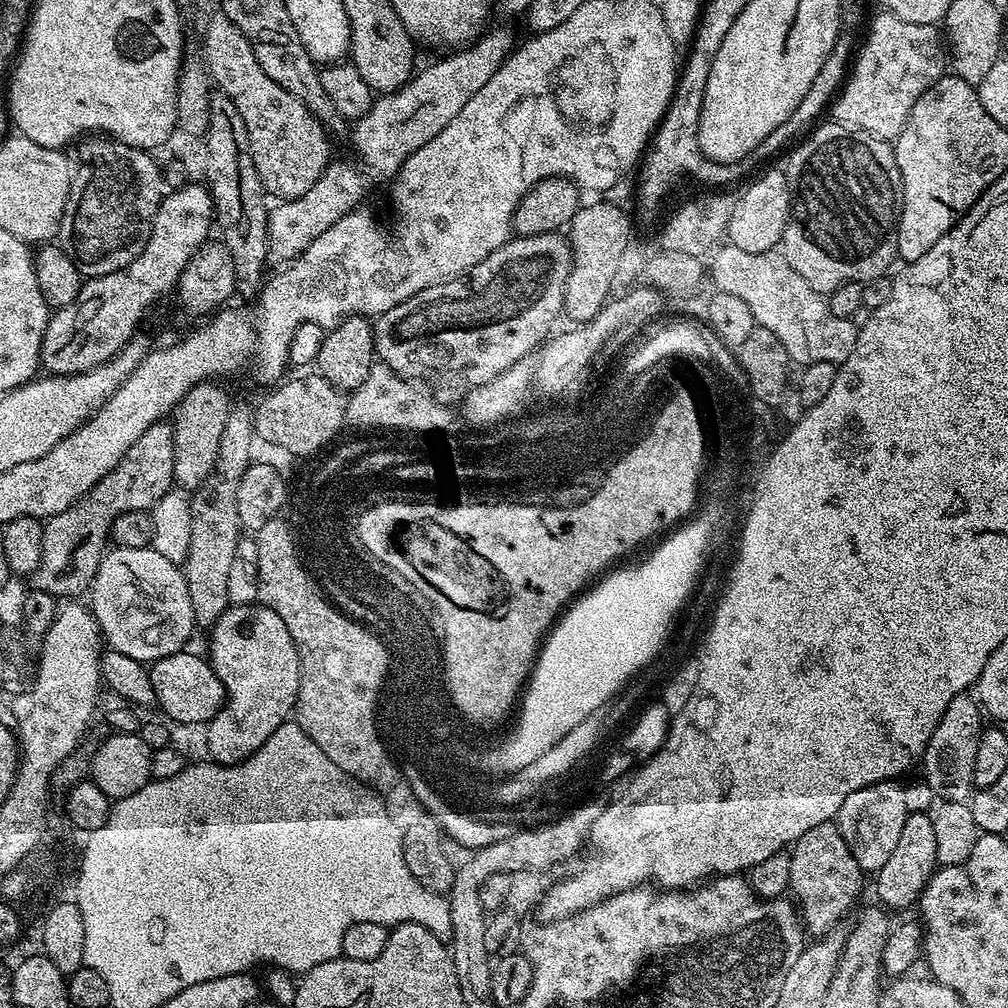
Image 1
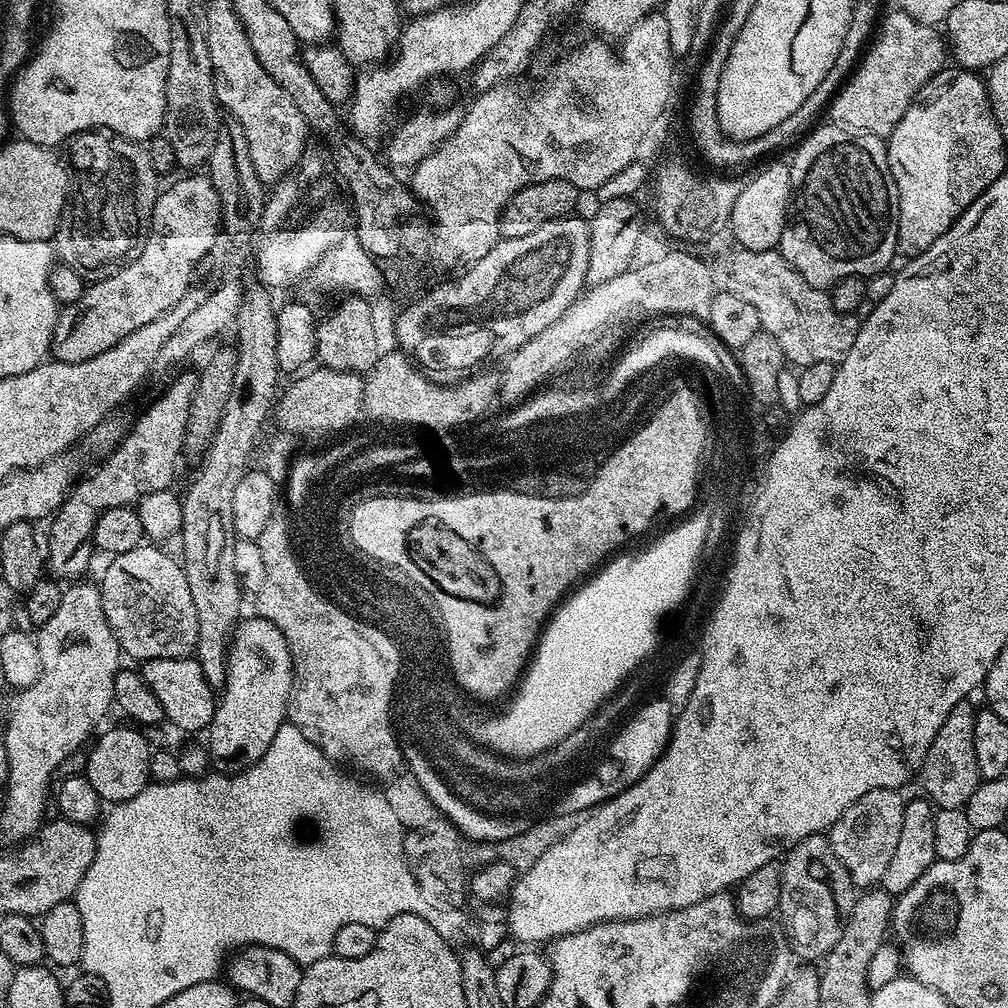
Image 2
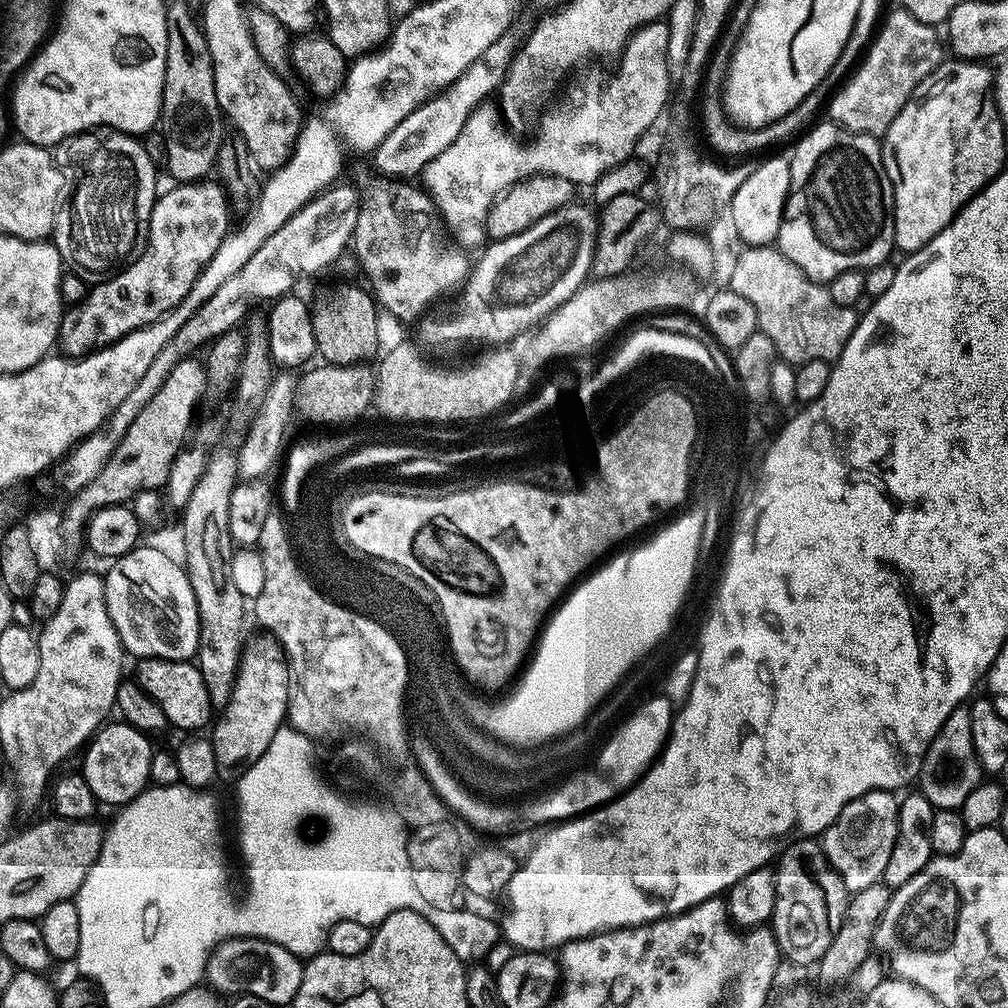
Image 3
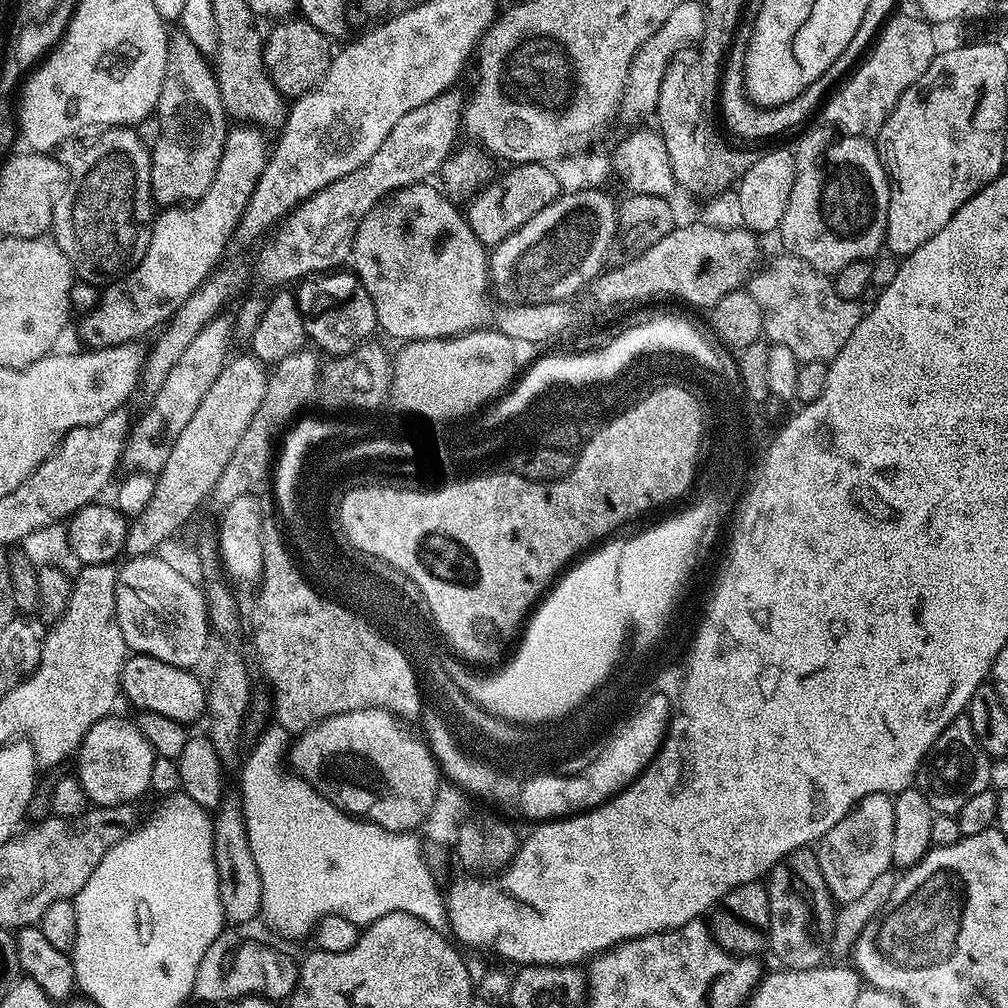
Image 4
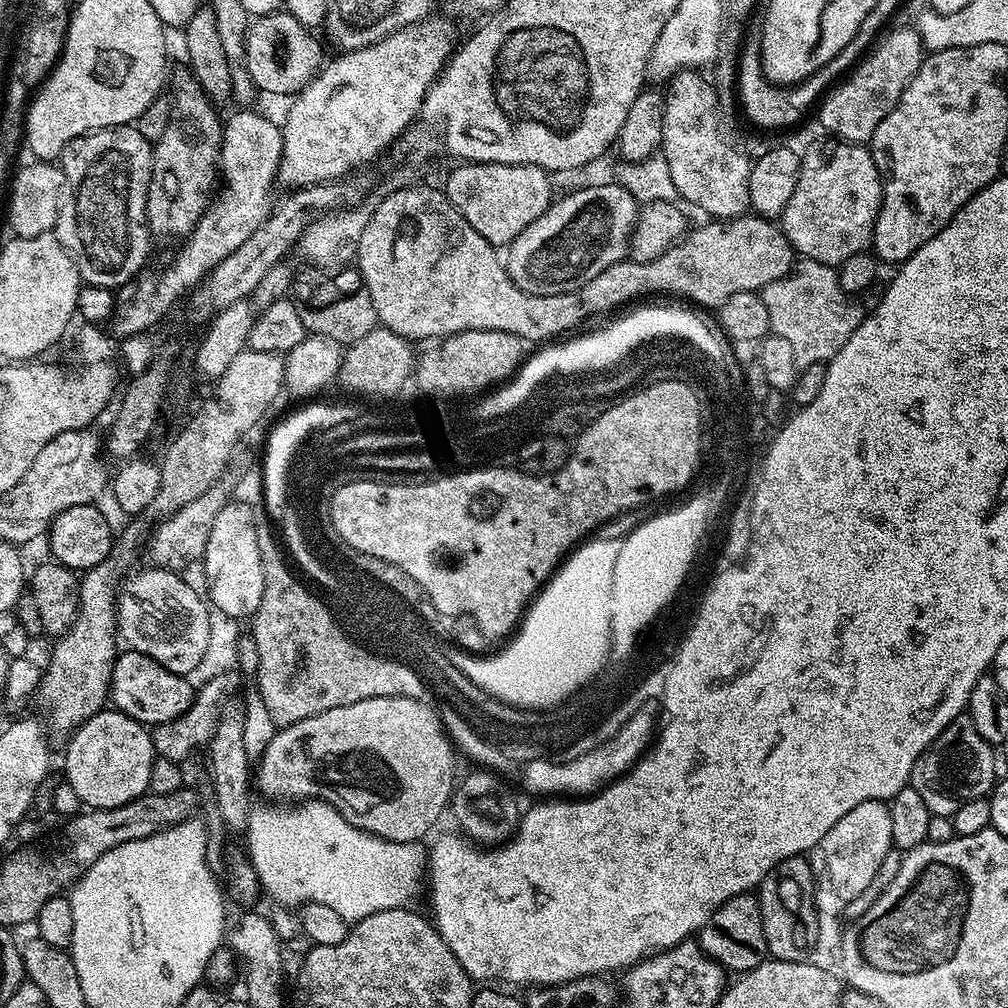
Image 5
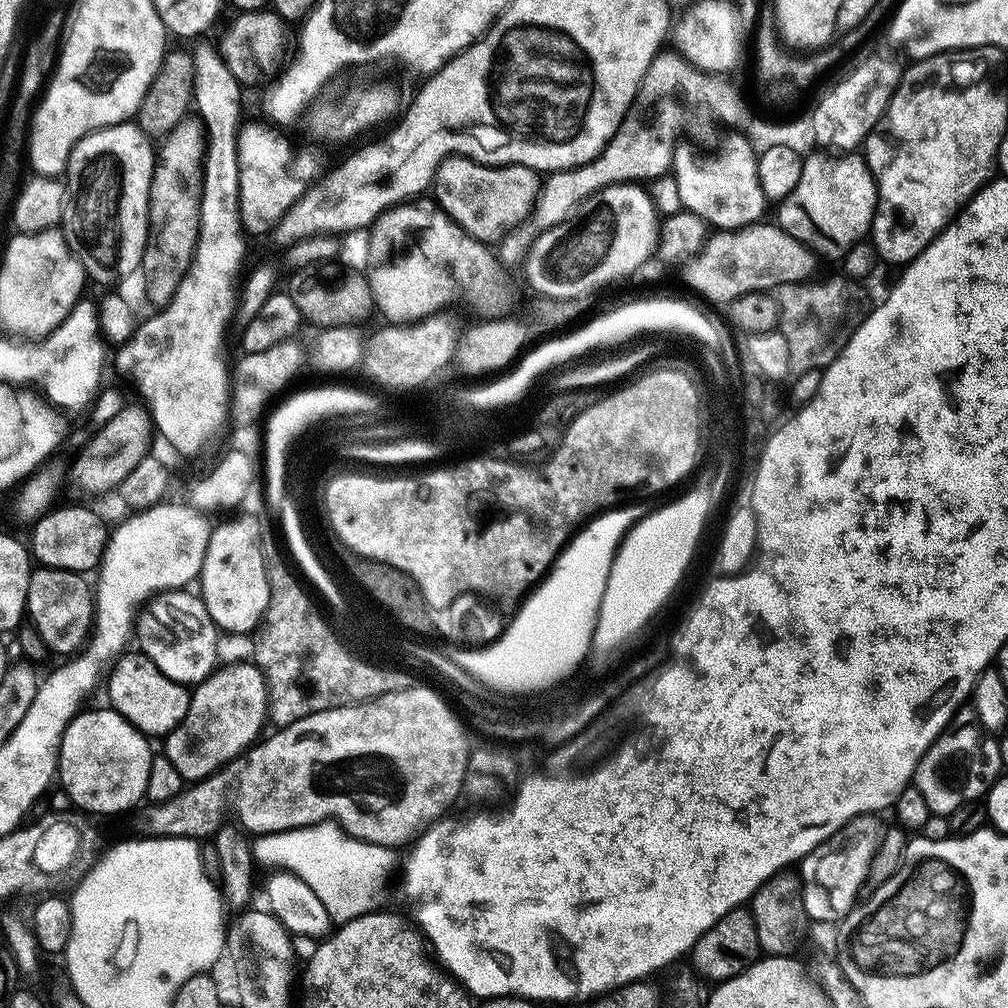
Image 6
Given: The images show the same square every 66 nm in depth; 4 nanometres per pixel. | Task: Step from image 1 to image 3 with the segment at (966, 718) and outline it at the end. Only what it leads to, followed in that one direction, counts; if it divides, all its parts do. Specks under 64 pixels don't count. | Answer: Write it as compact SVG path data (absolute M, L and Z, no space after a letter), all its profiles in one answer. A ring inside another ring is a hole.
M967 707L955 708L942 722L942 730L930 742L924 760L920 764L918 791L932 803L937 810L958 810L970 790L982 783L982 769L978 762L978 754L974 750L974 737L970 730L970 714Z

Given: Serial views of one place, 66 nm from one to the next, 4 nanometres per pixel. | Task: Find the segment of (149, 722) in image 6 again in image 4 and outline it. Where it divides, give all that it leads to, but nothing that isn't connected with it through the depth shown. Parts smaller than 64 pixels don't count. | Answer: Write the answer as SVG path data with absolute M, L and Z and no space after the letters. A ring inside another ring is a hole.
M132 654L125 659L122 666L120 691L123 699L128 699L136 710L162 714L188 726L191 725L191 720L196 720L199 716L201 719L206 712L206 686L196 674L195 671L167 664L153 656Z

